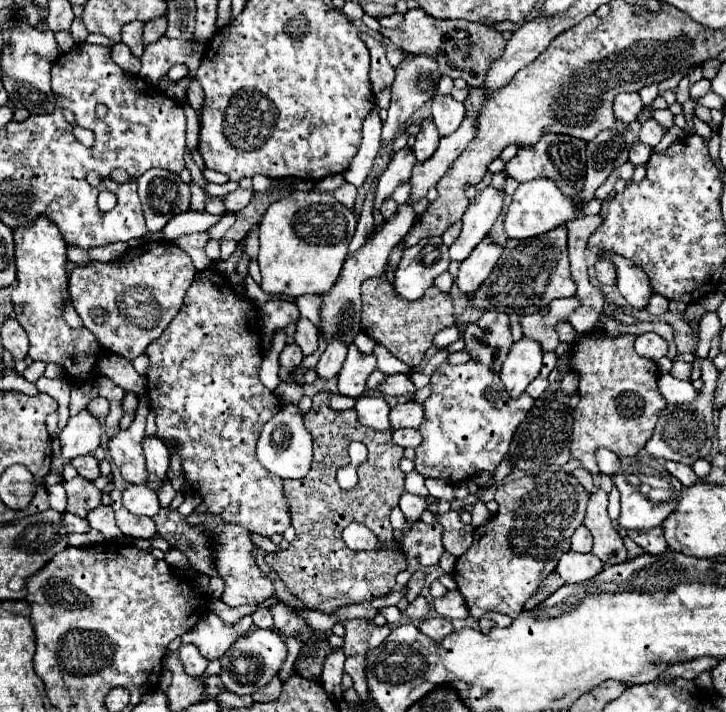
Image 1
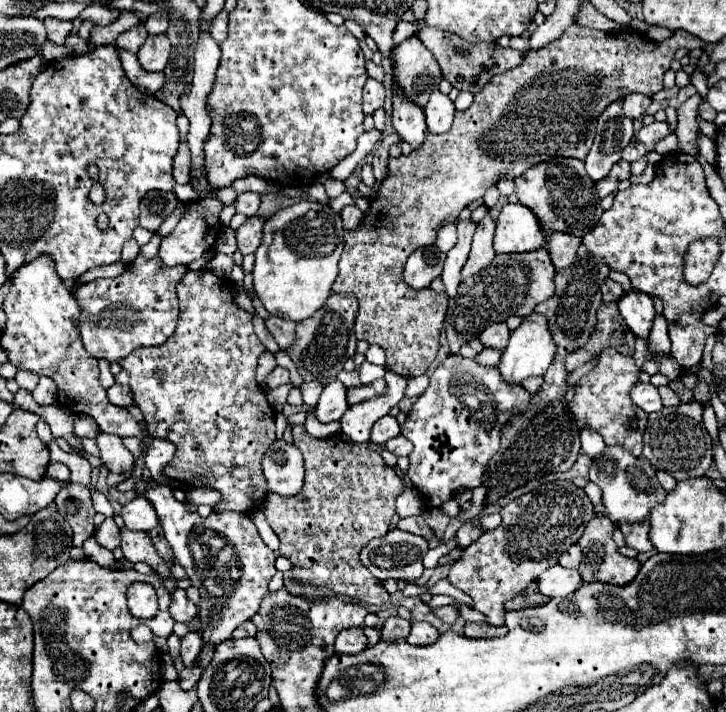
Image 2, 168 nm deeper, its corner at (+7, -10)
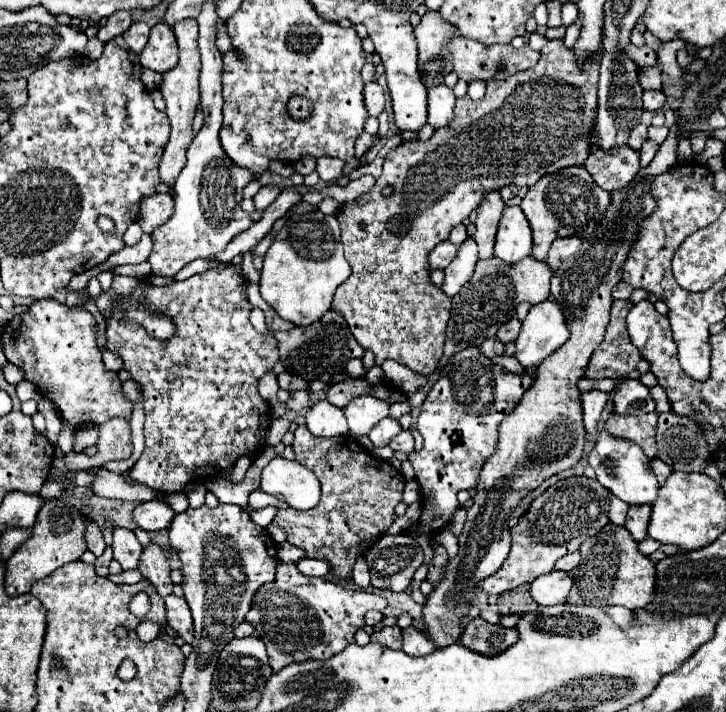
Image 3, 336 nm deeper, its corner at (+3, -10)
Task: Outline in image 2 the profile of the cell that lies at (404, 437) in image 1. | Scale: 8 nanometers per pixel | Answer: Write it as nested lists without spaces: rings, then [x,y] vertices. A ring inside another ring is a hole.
[[[397,435],[397,437],[393,437],[393,439],[389,439],[387,443],[387,449],[391,451],[391,453],[395,453],[397,457],[401,457],[401,455],[409,455],[411,453],[411,443],[409,443],[409,439],[405,439],[403,435]]]

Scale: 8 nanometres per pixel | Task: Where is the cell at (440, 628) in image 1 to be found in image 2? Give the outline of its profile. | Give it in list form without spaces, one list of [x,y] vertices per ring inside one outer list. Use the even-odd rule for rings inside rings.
[[[411,621],[411,633],[407,637],[409,645],[433,645],[439,637],[439,631],[427,621]]]

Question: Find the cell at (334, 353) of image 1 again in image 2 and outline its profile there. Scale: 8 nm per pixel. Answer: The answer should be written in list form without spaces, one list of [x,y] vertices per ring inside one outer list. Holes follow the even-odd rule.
[[[309,381],[309,383],[303,383],[303,385],[301,385],[303,405],[307,405],[307,407],[311,407],[311,409],[313,409],[313,407],[317,405],[317,399],[319,399],[321,391],[323,391],[321,381]]]

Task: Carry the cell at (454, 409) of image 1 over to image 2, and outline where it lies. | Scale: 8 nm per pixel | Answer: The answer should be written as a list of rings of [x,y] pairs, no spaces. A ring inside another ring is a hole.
[[[449,355],[449,357],[433,371],[431,383],[429,383],[427,391],[415,401],[415,405],[413,405],[411,411],[407,413],[407,421],[401,425],[401,435],[407,437],[407,439],[413,443],[413,451],[409,453],[409,469],[407,469],[407,475],[409,475],[409,479],[411,479],[411,483],[413,483],[413,487],[421,491],[421,495],[425,497],[425,501],[427,501],[429,507],[437,507],[437,509],[439,509],[445,501],[449,501],[449,499],[453,497],[453,493],[455,493],[457,489],[475,489],[475,487],[481,485],[481,477],[483,477],[483,471],[485,471],[489,459],[499,451],[501,427],[503,427],[513,415],[525,411],[527,405],[529,405],[529,399],[531,399],[529,391],[525,391],[523,387],[509,387],[509,385],[501,379],[501,373],[497,371],[497,367],[483,367],[483,365],[479,365],[475,359],[465,359],[465,357],[461,357],[461,355]]]

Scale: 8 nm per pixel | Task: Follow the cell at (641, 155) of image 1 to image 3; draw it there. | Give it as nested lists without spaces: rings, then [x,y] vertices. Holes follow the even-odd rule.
[[[639,123],[639,125],[633,127],[633,131],[629,133],[629,141],[627,141],[627,145],[629,145],[631,149],[635,149],[635,151],[641,151],[641,147],[643,147],[645,141],[647,141],[647,127]]]

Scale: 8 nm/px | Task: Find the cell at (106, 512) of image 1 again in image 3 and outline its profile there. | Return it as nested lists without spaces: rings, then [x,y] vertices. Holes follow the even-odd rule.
[[[117,527],[113,531],[113,557],[121,563],[123,570],[137,569],[137,561],[141,555],[141,543],[133,535],[133,531]]]

